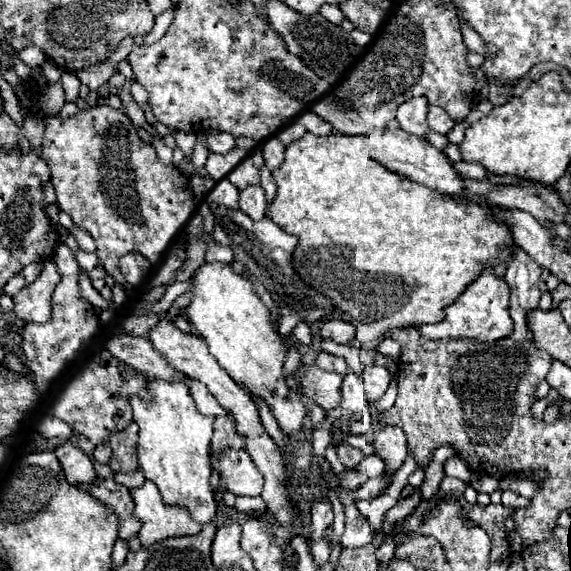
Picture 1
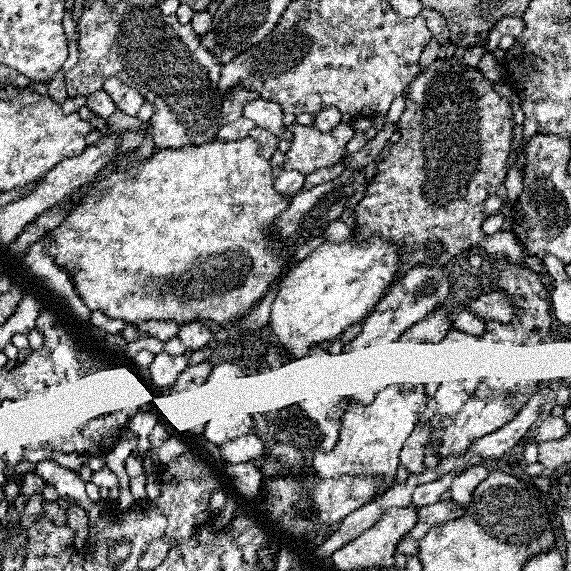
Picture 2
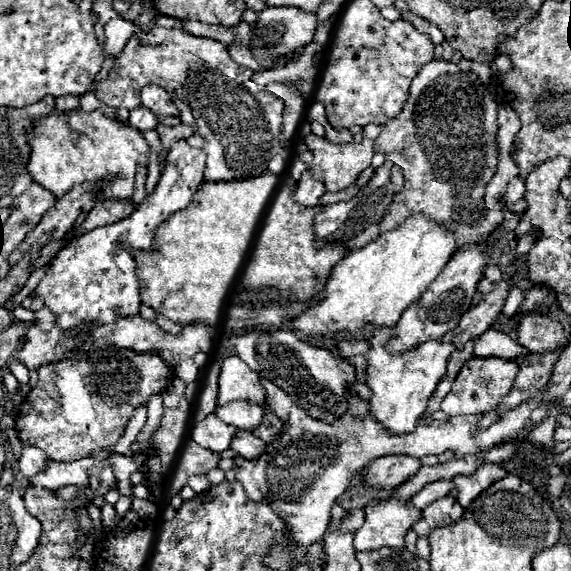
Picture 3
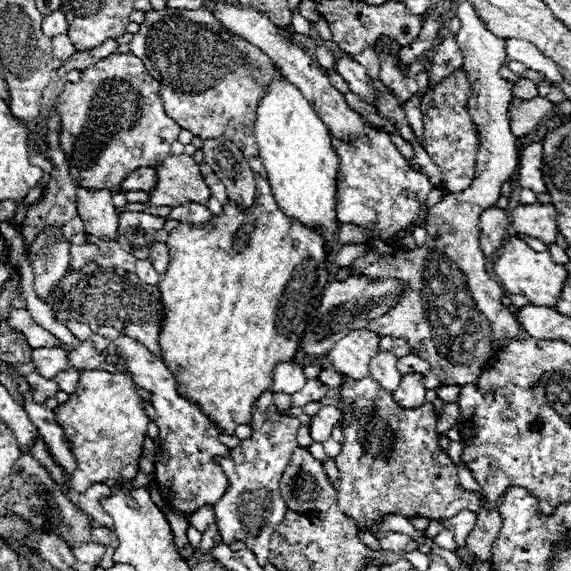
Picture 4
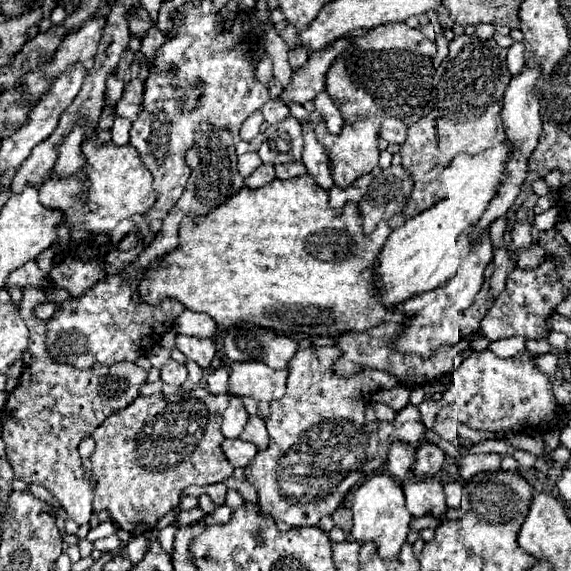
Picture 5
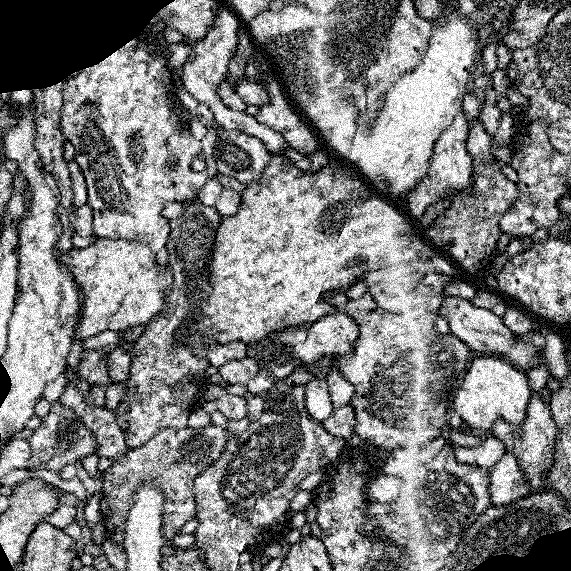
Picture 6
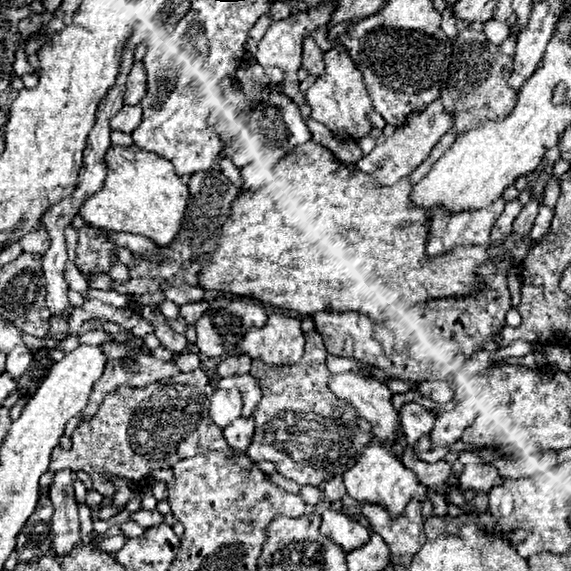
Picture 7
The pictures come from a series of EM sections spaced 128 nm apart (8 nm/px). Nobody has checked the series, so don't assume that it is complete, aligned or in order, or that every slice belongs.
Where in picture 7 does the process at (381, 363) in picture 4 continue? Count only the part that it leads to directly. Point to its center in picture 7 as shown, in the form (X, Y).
(225, 405)

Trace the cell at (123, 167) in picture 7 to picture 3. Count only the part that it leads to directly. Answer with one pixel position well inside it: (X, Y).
(69, 147)

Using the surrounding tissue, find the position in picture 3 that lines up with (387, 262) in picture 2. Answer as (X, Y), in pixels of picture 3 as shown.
(405, 284)

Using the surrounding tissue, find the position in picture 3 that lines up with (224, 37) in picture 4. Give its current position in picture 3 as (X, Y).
(478, 135)

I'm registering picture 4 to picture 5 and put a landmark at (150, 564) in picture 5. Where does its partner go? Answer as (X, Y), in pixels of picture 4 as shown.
(486, 504)

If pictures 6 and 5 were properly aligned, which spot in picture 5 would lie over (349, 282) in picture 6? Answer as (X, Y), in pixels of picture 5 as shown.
(306, 328)

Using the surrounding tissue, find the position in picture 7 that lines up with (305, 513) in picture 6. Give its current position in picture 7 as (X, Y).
(173, 500)

